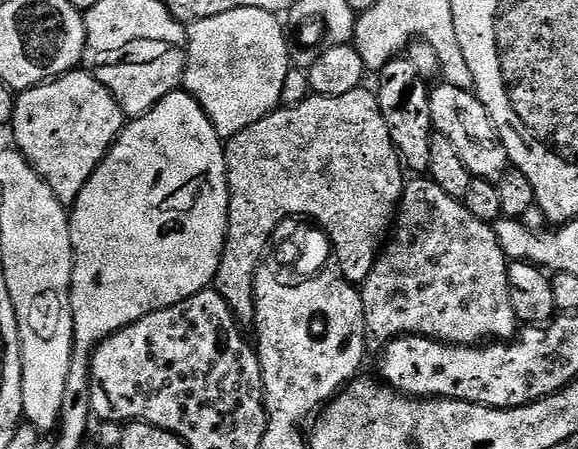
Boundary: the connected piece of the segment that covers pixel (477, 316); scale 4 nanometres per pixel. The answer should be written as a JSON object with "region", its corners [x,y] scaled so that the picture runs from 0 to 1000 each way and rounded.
{"region":[[[718,392],[713,399],[713,405],[709,399],[697,416],[697,439],[690,445],[689,477],[682,488],[673,537],[661,550],[656,577],[649,581],[645,606],[625,637],[640,759],[644,764],[663,762],[661,766],[675,766],[687,753],[723,748],[728,753],[749,753],[756,762],[779,762],[782,771],[827,771],[848,764],[851,757],[889,755],[900,742],[901,719],[884,666],[881,577],[874,570],[874,561],[860,535],[855,501],[825,490],[825,481],[818,481],[818,472],[811,472],[811,463],[799,445],[777,437],[777,428],[770,428],[770,419],[758,414],[744,392]]]}

